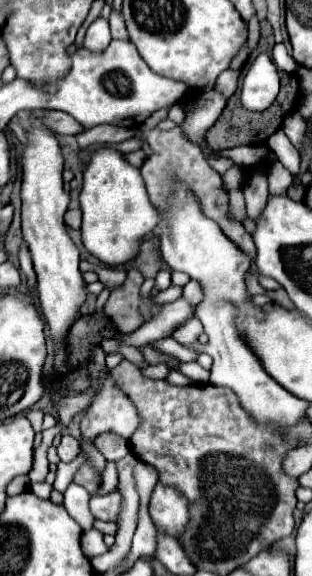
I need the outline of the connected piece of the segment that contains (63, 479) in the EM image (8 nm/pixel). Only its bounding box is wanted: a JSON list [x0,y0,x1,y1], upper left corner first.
[52,454,86,492]

